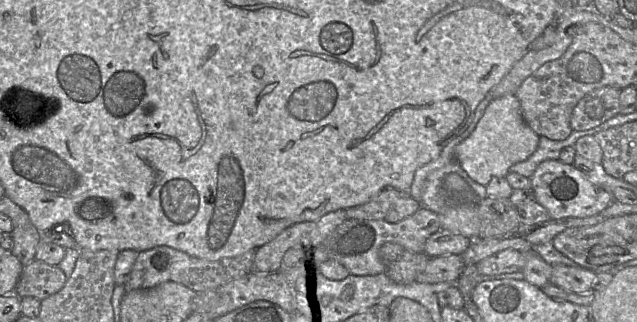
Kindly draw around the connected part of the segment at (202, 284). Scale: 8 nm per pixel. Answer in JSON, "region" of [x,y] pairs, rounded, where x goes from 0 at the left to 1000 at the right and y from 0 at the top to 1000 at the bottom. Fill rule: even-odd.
{"region":[[[246,764],[217,786],[203,860],[195,879],[195,894],[198,907],[212,898],[234,898],[253,879],[270,873],[314,910],[397,848],[400,786],[402,773],[396,773],[375,795],[328,811],[298,795],[264,764]]]}

